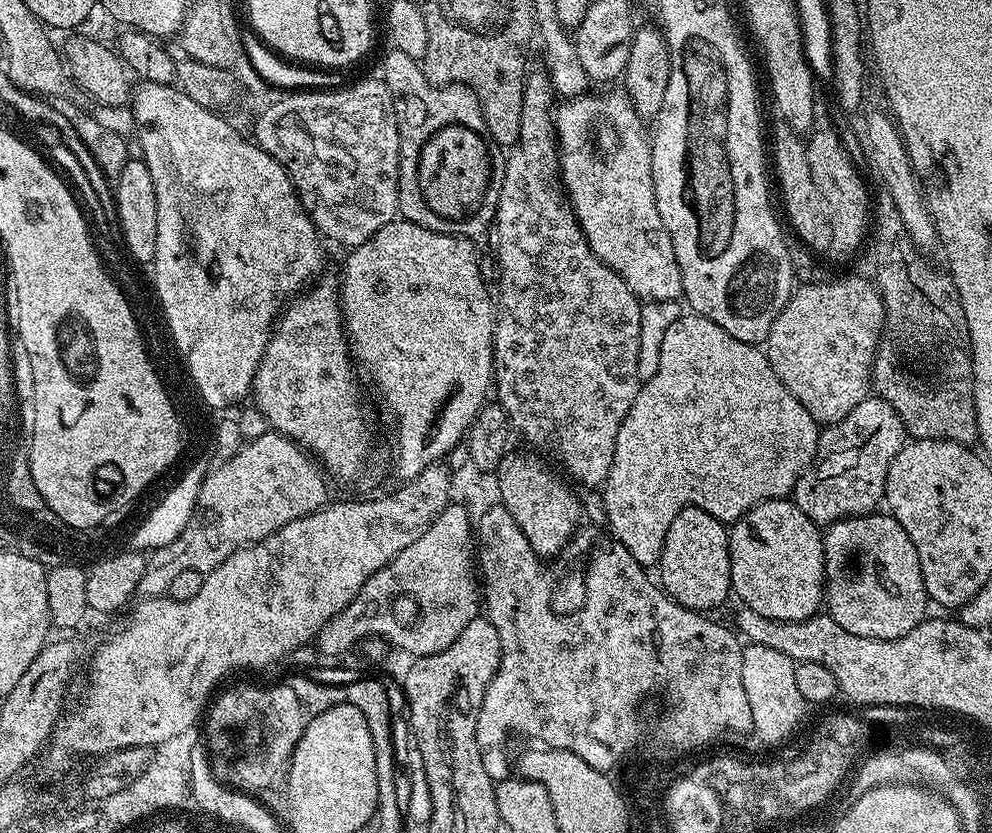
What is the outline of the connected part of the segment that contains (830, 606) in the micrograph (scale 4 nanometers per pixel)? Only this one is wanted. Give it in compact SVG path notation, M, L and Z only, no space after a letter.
M869 514L866 516L849 516L847 520L836 520L823 529L824 541L824 599L823 607L827 615L842 626L842 630L850 630L850 634L858 634L862 638L882 638L897 640L902 634L914 630L925 620L927 608L922 570L918 566L918 554L914 550L914 542L902 530L900 523L890 514Z

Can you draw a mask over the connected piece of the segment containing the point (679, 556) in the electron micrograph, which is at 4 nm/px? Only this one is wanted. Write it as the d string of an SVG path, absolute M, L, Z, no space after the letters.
M683 508L678 515L674 518L674 522L670 522L670 526L666 530L666 542L662 546L662 554L660 555L660 562L658 565L658 571L660 571L660 576L658 575L658 583L665 592L668 593L672 599L679 602L683 608L688 608L692 612L698 612L701 614L711 613L711 608L716 608L720 603L723 602L727 596L730 596L732 592L732 579L730 578L730 554L728 553L728 534L729 529L723 524L718 518L714 518L710 514L706 514L706 510L701 508Z

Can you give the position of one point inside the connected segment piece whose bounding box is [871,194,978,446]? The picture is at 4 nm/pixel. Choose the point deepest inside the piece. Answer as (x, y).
(921, 380)

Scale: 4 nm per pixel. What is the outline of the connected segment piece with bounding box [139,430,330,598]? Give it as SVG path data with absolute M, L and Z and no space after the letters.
M264 430L261 436L256 436L253 440L251 437L244 443L238 454L234 454L234 458L220 460L217 465L217 468L215 465L208 472L202 482L190 522L183 527L182 534L178 535L174 542L153 551L147 557L146 571L142 574L140 583L141 597L165 595L170 590L171 580L177 574L182 574L182 570L198 570L205 574L212 572L238 549L258 543L287 523L317 512L330 500L329 481L326 479L324 469L295 440L289 440L279 432Z

